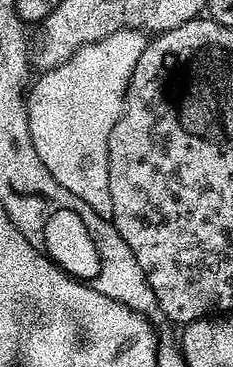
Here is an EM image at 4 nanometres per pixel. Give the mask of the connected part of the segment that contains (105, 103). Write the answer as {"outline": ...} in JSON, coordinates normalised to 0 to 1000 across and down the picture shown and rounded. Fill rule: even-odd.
{"outline":[[[532,74],[511,76],[494,90],[476,90],[459,101],[429,101],[412,109],[343,120],[322,142],[288,158],[288,275],[219,275],[219,286],[167,286],[167,351],[150,351],[150,371],[137,373],[142,401],[159,411],[176,444],[202,458],[206,469],[219,471],[223,488],[240,493],[258,512],[292,529],[326,526],[373,559],[425,559],[459,548],[459,507],[433,471],[425,482],[425,450],[408,441],[408,414],[416,414],[421,406],[429,414],[433,387],[446,381],[451,365],[464,360],[502,300],[524,289],[528,253],[541,248],[554,215],[571,204],[571,183],[588,183],[588,161],[605,161],[614,134],[631,123],[631,114],[635,104],[618,98],[601,82]]]}

